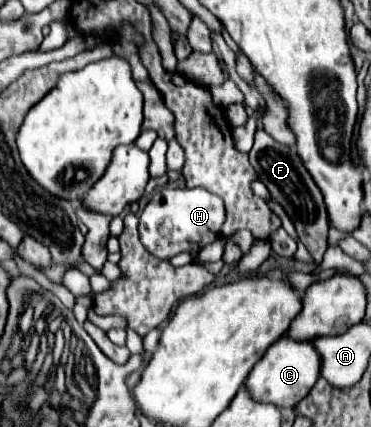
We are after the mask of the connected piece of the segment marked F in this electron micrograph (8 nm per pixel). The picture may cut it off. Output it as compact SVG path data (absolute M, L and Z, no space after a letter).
M258 130L254 146L250 150L250 162L254 164L254 170L258 172L260 182L270 190L272 198L288 212L290 220L294 222L294 226L298 230L300 242L308 248L308 252L312 254L314 262L320 264L322 262L322 254L324 254L324 250L328 246L330 220L328 220L328 212L326 212L326 204L324 204L322 192L316 186L316 182L310 176L310 172L306 170L306 166L302 164L298 152L290 150L288 146L282 146L270 134L266 134L264 130Z

